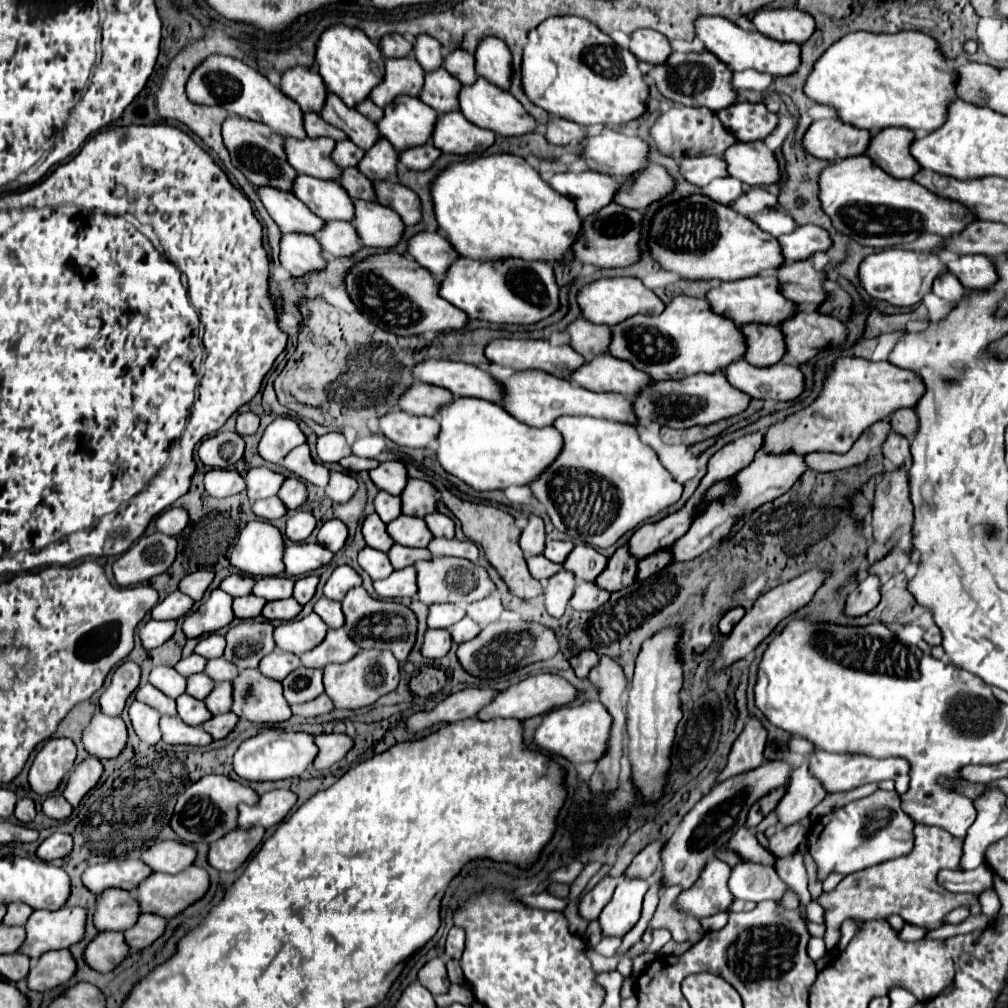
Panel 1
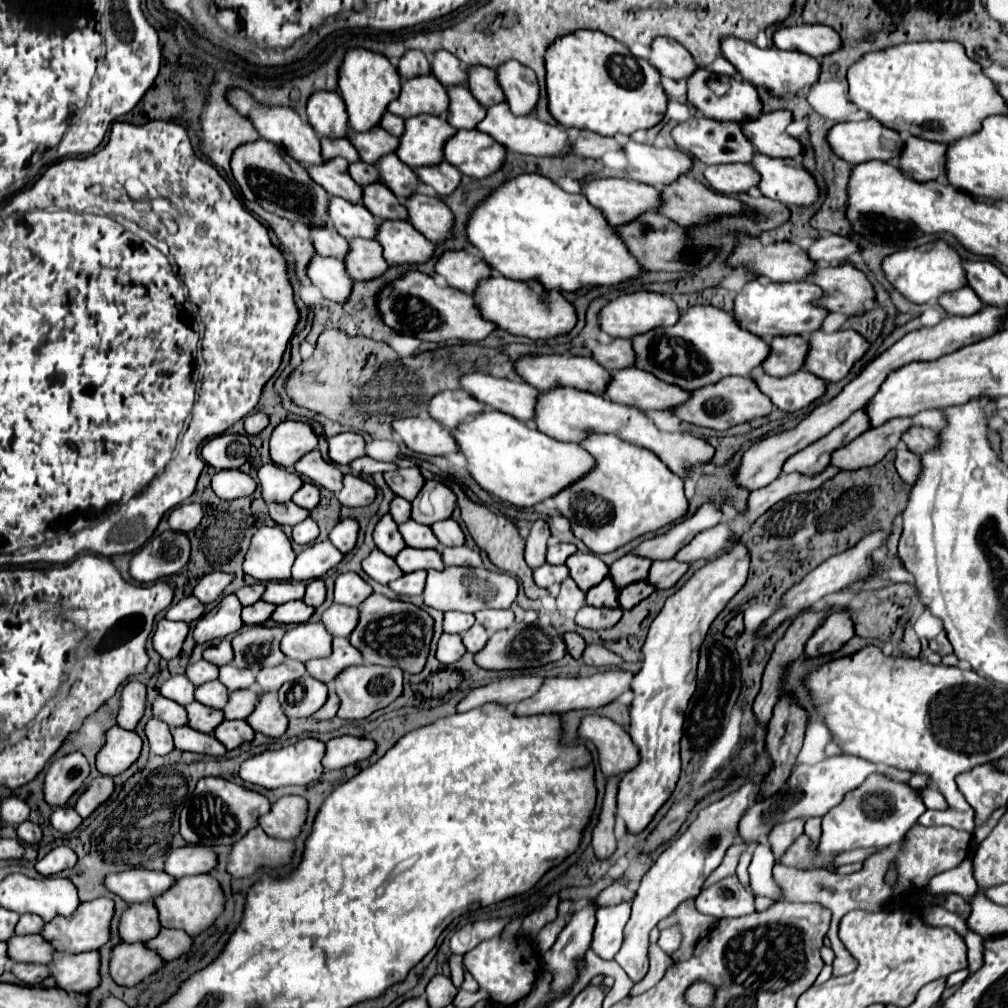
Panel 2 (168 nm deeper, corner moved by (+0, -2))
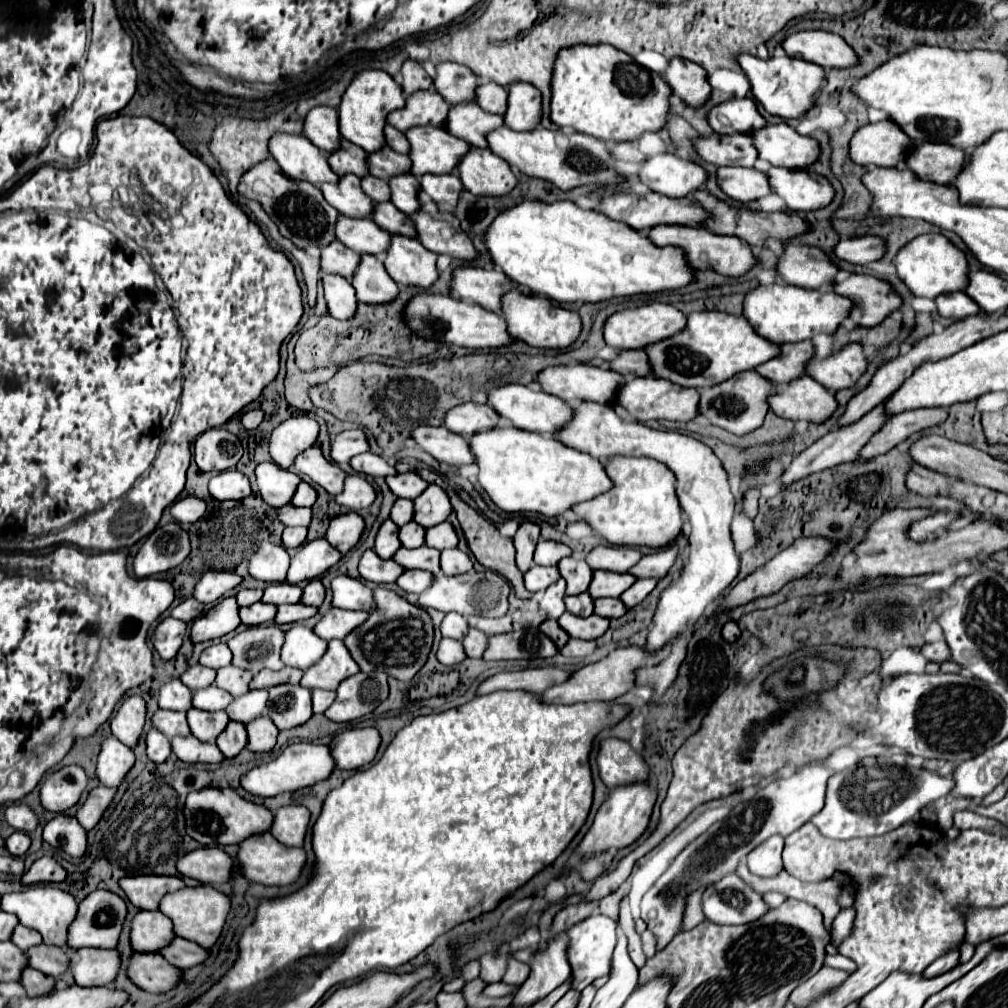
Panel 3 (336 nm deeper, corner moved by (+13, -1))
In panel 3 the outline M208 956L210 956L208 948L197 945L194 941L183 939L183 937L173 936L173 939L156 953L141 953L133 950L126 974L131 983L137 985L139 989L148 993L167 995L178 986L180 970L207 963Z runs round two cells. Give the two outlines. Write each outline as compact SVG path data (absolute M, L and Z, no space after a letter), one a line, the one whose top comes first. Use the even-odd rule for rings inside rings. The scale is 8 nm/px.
M173 936L173 939L158 951L162 957L166 959L176 968L180 970L192 968L201 963L207 963L210 950L203 946L197 945L194 941L183 939L183 937Z
M133 950L130 958L126 974L139 989L167 995L178 986L180 969L170 965L158 952L141 953Z

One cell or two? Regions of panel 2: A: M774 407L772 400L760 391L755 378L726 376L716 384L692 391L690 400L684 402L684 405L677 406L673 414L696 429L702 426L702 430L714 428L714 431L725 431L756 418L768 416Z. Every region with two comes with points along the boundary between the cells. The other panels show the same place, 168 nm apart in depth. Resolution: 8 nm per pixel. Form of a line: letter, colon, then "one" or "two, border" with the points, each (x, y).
A: one

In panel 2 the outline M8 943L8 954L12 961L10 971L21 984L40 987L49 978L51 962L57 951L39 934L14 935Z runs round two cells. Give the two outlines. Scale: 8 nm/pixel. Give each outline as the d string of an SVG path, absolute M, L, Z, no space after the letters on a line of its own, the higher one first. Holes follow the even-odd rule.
M39 934L14 935L8 943L8 954L12 963L51 965L57 951Z
M12 963L10 971L19 983L37 987L52 975L51 967L41 964Z

